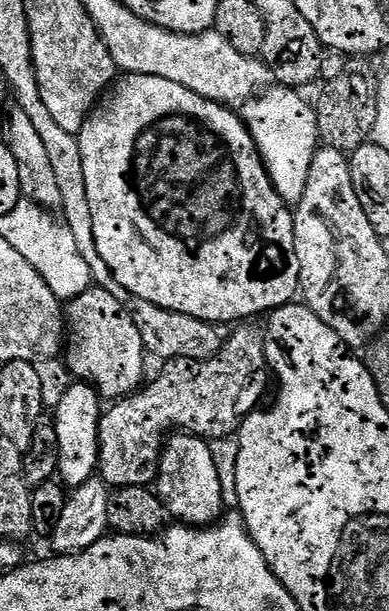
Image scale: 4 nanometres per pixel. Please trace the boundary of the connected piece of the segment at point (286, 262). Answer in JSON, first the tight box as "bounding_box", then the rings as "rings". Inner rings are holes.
{"bounding_box":[78,74,300,325],"rings":[[[125,74],[123,78],[93,107],[78,136],[86,195],[94,221],[96,253],[99,259],[106,261],[118,285],[142,301],[150,301],[167,311],[189,315],[213,325],[236,325],[241,321],[252,321],[255,315],[267,316],[293,302],[300,291],[299,263],[294,247],[294,211],[274,189],[243,118],[237,112],[235,115],[231,106],[210,101],[182,85],[174,85],[174,81],[166,81],[166,77]]]}

